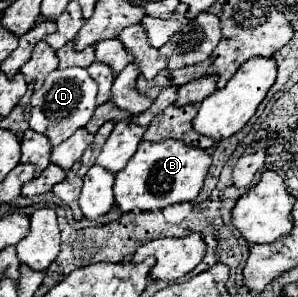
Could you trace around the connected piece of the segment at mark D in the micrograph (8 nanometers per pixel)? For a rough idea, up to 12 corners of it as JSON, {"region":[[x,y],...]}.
{"region":[[84,68],[48,74],[30,128],[56,146],[84,128],[98,86]]}

